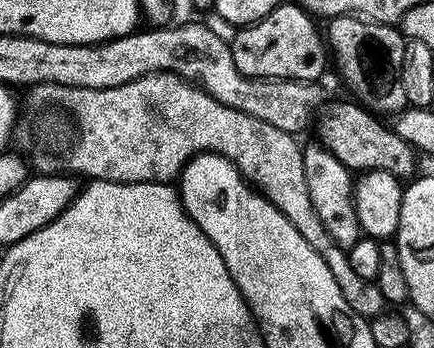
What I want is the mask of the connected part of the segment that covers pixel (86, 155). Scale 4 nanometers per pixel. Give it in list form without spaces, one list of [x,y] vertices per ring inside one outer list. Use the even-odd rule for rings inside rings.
[[[149,73],[111,89],[85,89],[43,81],[41,85],[29,86],[25,93],[26,102],[21,102],[16,122],[16,143],[18,139],[17,148],[35,174],[75,179],[86,177],[96,181],[170,183],[197,153],[220,155],[231,161],[247,182],[268,198],[282,212],[284,219],[300,231],[300,235],[304,235],[312,251],[328,263],[328,271],[332,271],[332,279],[336,279],[340,295],[348,299],[348,307],[352,307],[356,315],[367,319],[383,316],[387,303],[384,295],[380,295],[380,287],[356,275],[352,263],[348,263],[347,250],[341,249],[332,235],[328,235],[328,227],[324,227],[320,215],[316,215],[316,207],[312,207],[312,195],[308,195],[308,183],[304,179],[303,146],[294,142],[297,141],[295,134],[280,131],[280,127],[272,127],[272,123],[264,123],[264,119],[252,119],[252,115],[244,115],[244,111],[236,111],[212,99],[212,95],[177,73]]]

